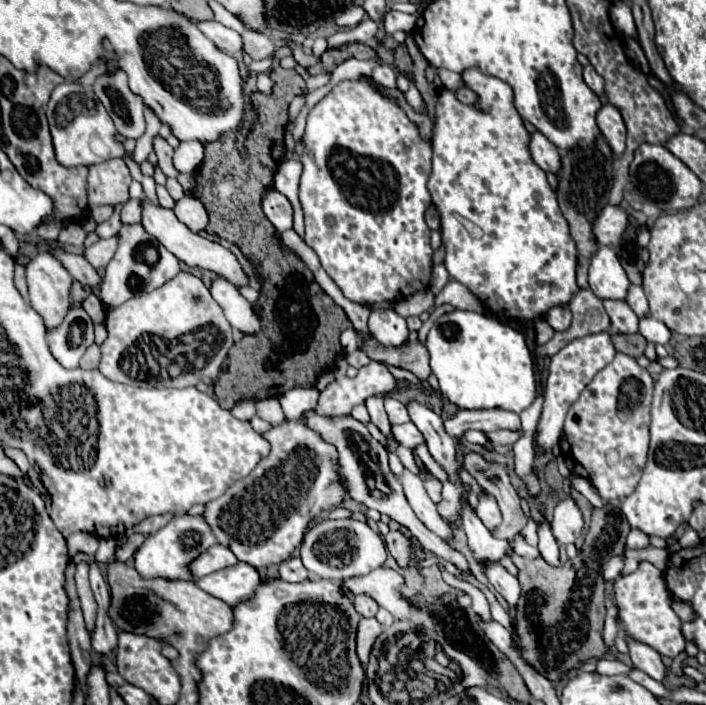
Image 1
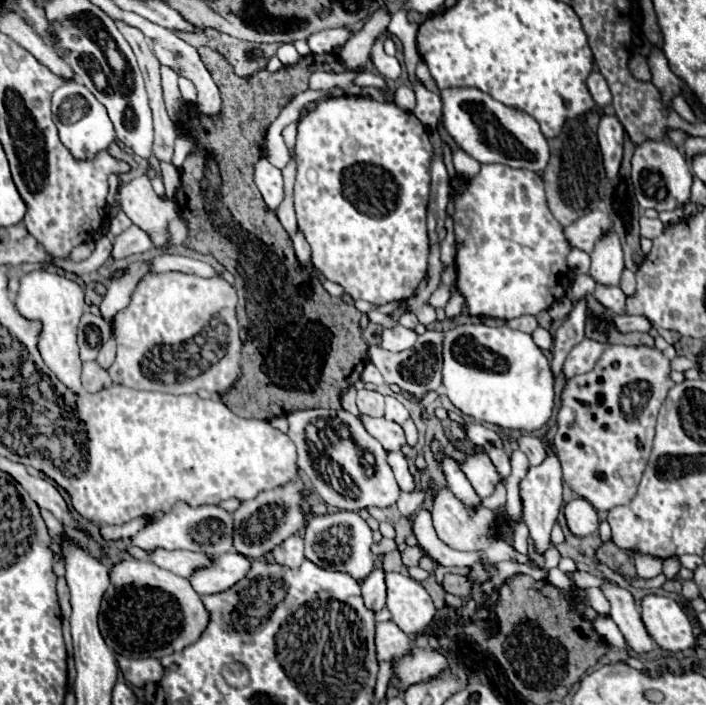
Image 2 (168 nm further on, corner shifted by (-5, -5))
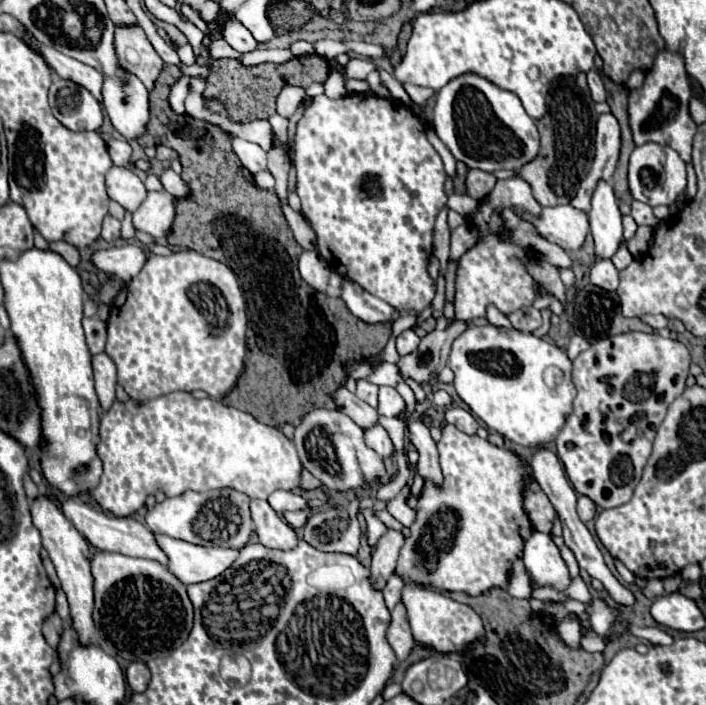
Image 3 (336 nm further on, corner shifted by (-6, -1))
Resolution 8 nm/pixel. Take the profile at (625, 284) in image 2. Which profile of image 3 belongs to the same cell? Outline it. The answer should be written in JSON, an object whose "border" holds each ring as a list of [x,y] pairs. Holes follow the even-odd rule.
{"border":[[[622,243],[622,247],[618,249],[618,253],[612,257],[612,263],[614,263],[614,267],[616,267],[618,271],[622,271],[624,267],[628,267],[628,265],[632,263],[632,255],[630,255],[630,251],[626,249],[626,243]]]}

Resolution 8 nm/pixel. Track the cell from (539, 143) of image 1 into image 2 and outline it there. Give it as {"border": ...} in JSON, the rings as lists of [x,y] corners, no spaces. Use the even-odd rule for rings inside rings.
{"border":[[[449,87],[441,91],[443,115],[441,123],[447,133],[455,139],[457,147],[463,149],[469,157],[479,161],[481,165],[509,165],[513,169],[529,169],[541,173],[547,167],[549,145],[543,133],[539,131],[539,123],[525,111],[517,107],[503,105],[493,99],[489,93],[483,93],[475,87]]]}

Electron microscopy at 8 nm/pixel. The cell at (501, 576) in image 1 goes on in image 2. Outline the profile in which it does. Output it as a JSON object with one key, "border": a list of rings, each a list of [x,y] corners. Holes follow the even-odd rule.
{"border":[[[429,481],[429,489],[433,489],[433,493],[431,493],[431,497],[433,497],[433,509],[431,509],[433,525],[435,525],[437,537],[443,543],[447,543],[449,547],[459,549],[459,551],[471,551],[471,549],[483,549],[483,547],[491,545],[493,541],[497,541],[499,529],[495,523],[495,511],[505,505],[505,487],[503,485],[499,485],[499,489],[495,491],[495,495],[489,497],[489,501],[483,501],[473,511],[463,501],[459,501],[451,493],[449,487],[439,487],[435,481]]]}

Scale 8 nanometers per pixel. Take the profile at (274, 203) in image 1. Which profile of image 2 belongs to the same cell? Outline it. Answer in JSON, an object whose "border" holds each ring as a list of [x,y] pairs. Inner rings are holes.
{"border":[[[259,157],[259,161],[253,165],[255,169],[255,185],[259,187],[265,203],[277,211],[279,203],[283,201],[283,177],[277,167],[273,167],[265,157]]]}

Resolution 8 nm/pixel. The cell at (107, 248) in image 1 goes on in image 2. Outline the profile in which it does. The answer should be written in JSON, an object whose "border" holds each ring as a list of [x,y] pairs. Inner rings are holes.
{"border":[[[131,225],[127,231],[123,231],[119,237],[113,239],[113,257],[125,259],[131,255],[139,255],[153,249],[153,241],[149,233],[145,233],[141,227]]]}

